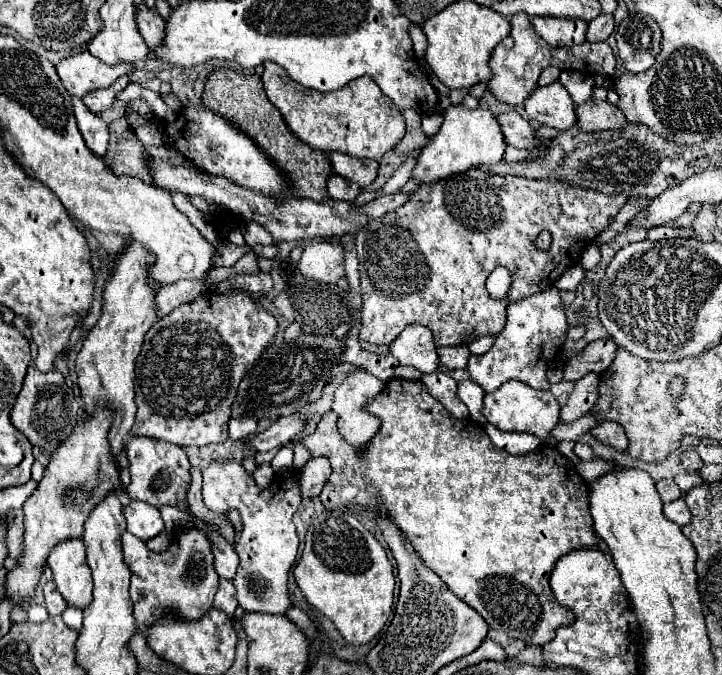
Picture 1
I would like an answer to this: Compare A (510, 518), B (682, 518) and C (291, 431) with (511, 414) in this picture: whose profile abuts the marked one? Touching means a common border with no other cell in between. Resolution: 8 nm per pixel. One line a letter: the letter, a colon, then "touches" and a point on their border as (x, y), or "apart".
A: touches (549, 444)
B: apart
C: apart

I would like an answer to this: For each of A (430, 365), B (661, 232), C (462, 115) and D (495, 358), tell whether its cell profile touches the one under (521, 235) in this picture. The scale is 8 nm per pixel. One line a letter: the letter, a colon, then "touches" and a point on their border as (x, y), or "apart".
A: touches (417, 323)
B: apart
C: touches (449, 176)
D: touches (519, 300)

